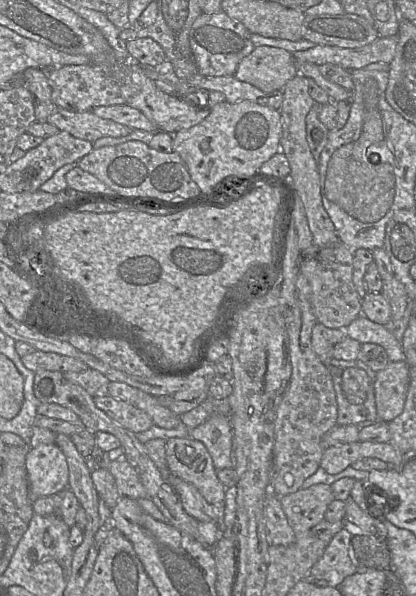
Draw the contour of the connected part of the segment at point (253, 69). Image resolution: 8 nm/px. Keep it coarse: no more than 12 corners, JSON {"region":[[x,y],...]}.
{"region":[[260,46],[234,77],[263,92],[282,91],[298,74],[292,53]]}

